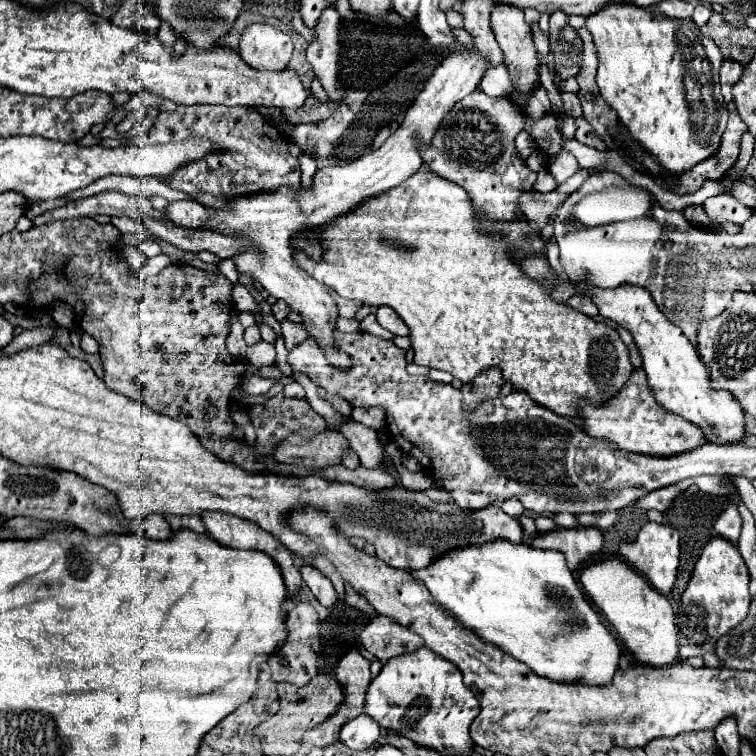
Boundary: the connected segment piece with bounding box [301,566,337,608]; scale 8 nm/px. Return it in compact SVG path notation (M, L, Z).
M301 566L301 576L303 576L303 582L309 586L309 590L319 600L321 606L331 608L337 602L337 594L335 594L331 580L325 574L321 574L317 568Z

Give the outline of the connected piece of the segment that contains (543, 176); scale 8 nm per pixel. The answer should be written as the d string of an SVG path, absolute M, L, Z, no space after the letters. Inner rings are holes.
M544 169L537 174L537 180L535 181L533 187L540 193L549 193L557 187L557 183L551 174Z

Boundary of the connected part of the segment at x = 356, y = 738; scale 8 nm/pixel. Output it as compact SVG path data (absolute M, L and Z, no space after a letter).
M359 714L357 718L349 720L343 728L341 728L341 742L351 750L351 752L361 752L361 750L369 750L377 738L379 738L379 726L377 722L369 716L369 714Z

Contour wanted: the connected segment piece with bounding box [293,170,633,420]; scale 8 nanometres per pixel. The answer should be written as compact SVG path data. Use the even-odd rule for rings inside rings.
M419 170L413 178L405 180L401 186L397 186L393 190L387 190L381 196L369 198L367 202L363 202L355 210L351 210L351 212L347 212L347 214L343 214L339 218L333 218L331 224L321 230L321 244L325 244L325 260L321 260L321 264L313 264L313 260L305 260L305 256L297 256L297 252L293 252L293 258L297 260L297 264L301 264L301 268L305 268L305 272L309 272L309 276L319 280L327 288L335 290L343 298L359 300L359 302L363 302L367 306L373 306L373 308L383 306L383 304L391 306L403 318L403 322L411 330L411 344L413 344L413 350L415 350L415 362L419 366L451 372L453 378L457 378L463 384L473 384L473 380L475 380L475 376L479 372L483 372L483 370L487 370L491 366L497 366L497 368L501 368L503 380L509 382L515 390L527 392L531 396L531 400L537 402L539 406L549 408L551 412L555 412L559 416L573 418L573 420L577 420L577 410L579 410L579 402L581 400L585 400L585 402L589 402L593 406L599 406L599 404L605 404L611 398L615 398L619 394L619 390L625 386L625 382L629 380L631 372L633 372L633 366L629 362L629 348L619 338L617 330L605 328L603 322L597 322L597 320L593 320L593 318L589 318L589 316L569 308L565 302L555 302L551 298L549 290L539 286L537 280L529 278L523 272L519 260L513 260L513 252L523 252L525 256L545 256L547 254L545 242L541 240L537 228L533 228L533 224L527 218L511 222L511 224L509 222L501 222L501 224L497 224L493 228L485 228L479 222L477 212L479 210L473 206L469 194L461 186L457 186L453 182L447 182L445 178L441 178L441 176L433 174L433 172ZM393 240L405 244L407 248L395 246Z

